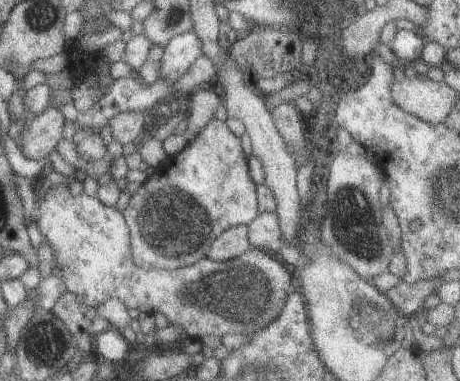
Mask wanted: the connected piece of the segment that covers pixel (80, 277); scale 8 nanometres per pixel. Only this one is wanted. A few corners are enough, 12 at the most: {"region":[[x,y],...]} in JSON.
{"region":[[54,185],[33,220],[63,291],[161,313],[184,338],[251,336],[293,289],[251,247],[137,267],[122,212]]}

